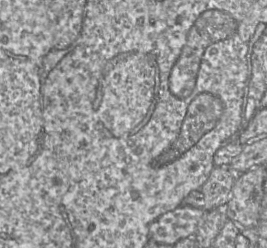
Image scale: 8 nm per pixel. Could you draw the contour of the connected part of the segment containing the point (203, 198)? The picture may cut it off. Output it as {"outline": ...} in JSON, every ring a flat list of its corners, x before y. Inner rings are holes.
{"outline":[[229,165,214,166,208,179,198,189,190,192,181,205,208,210,223,210,237,179]]}

